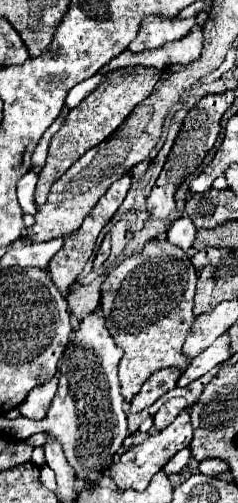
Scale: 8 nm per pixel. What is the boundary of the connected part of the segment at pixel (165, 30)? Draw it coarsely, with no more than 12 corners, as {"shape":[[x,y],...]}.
{"shape":[[147,17],[129,51],[147,51],[185,37],[187,19]]}

